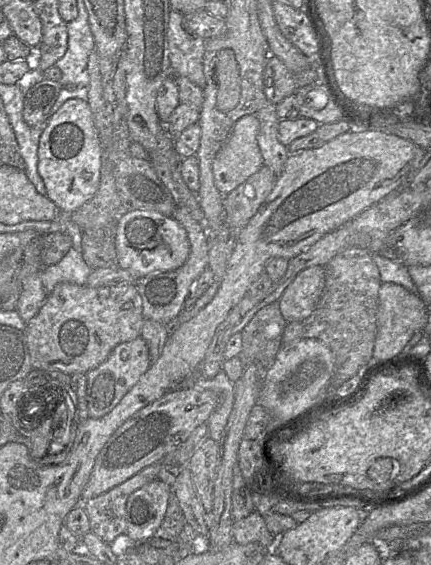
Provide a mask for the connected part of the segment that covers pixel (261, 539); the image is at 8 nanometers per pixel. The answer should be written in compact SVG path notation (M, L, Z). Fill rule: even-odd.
M257 511L233 522L232 537L234 542L241 545L256 542L267 548L276 546L276 537L268 530L264 517Z

